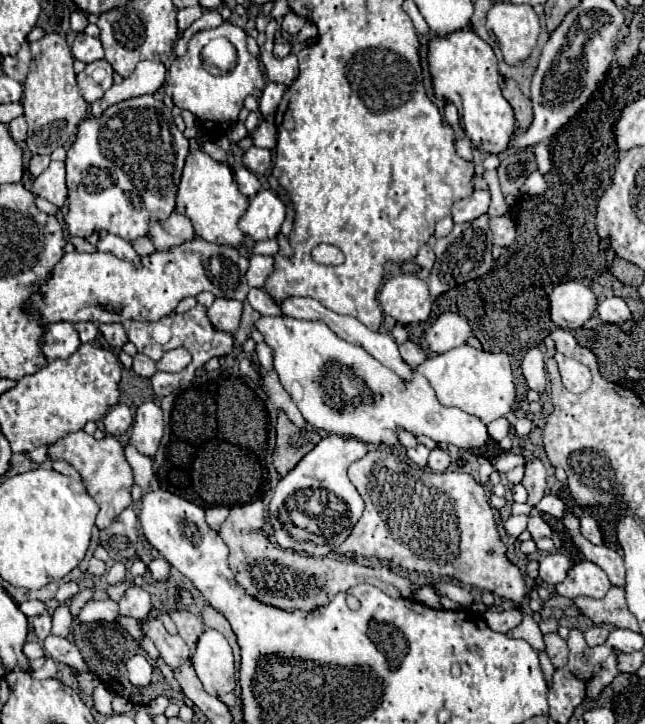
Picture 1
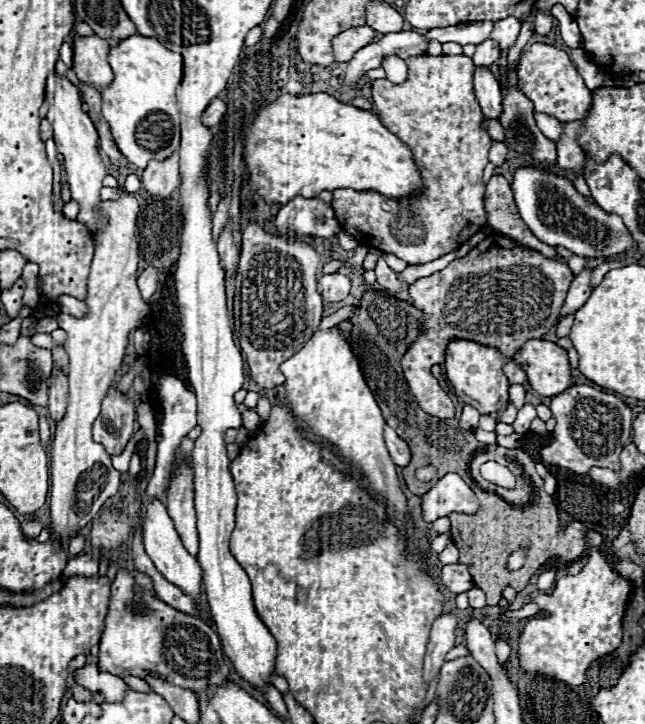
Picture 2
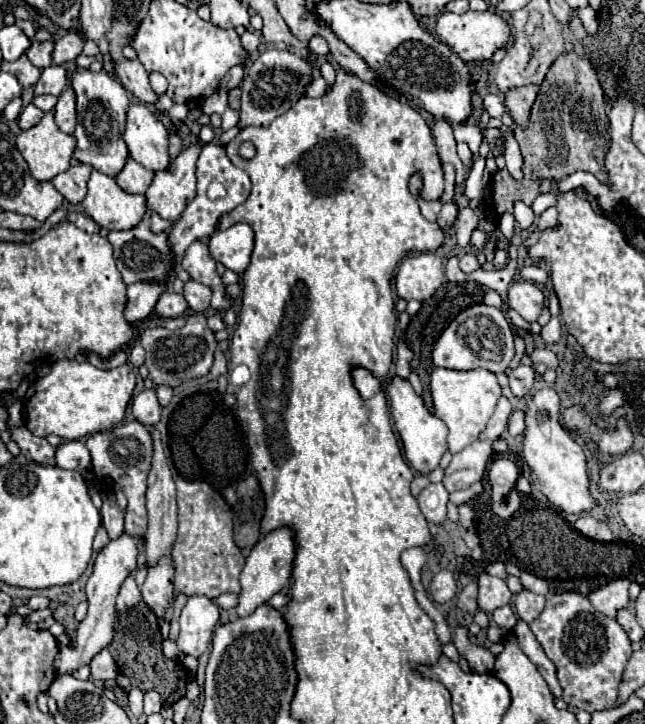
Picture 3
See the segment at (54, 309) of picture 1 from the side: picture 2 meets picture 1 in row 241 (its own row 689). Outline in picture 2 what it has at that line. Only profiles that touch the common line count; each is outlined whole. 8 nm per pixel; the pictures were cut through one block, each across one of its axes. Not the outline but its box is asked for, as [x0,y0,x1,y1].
[98,568,228,694]

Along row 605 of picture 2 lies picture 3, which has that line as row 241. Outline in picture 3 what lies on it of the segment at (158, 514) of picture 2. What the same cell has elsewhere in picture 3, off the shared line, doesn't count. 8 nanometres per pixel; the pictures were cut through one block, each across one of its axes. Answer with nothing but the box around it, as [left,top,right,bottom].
[182,240,230,310]

